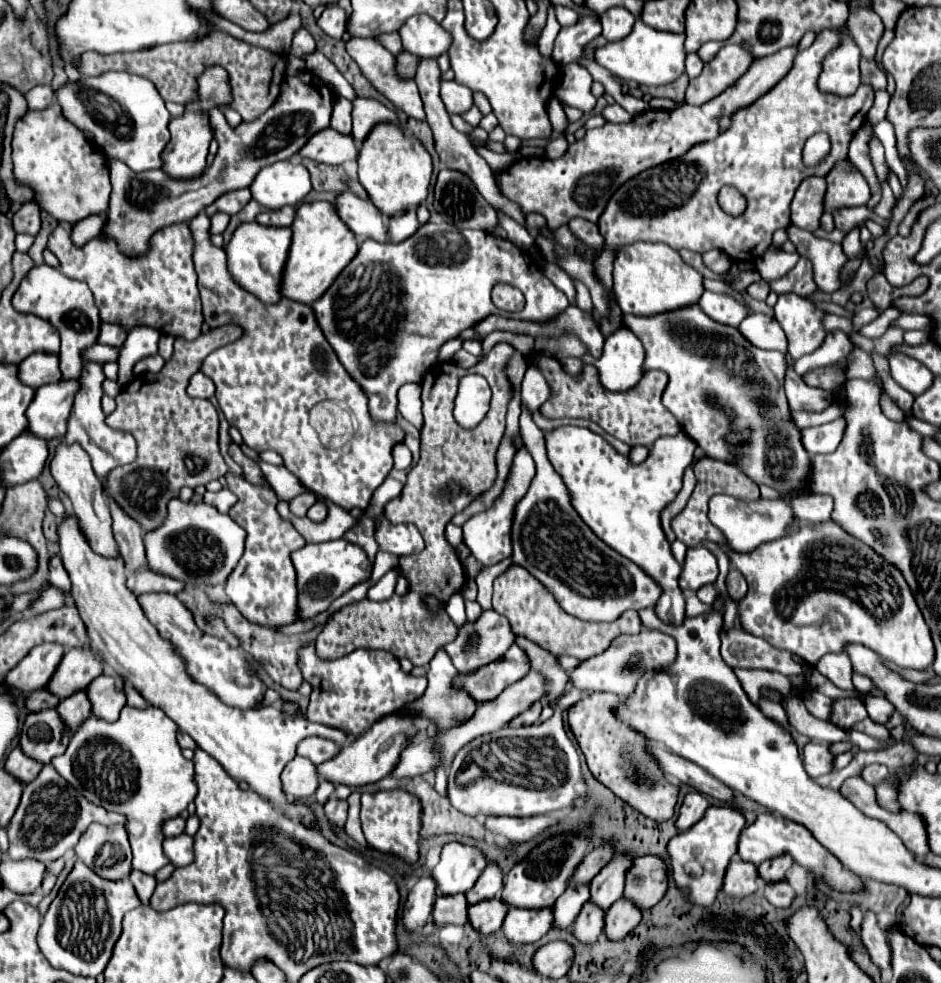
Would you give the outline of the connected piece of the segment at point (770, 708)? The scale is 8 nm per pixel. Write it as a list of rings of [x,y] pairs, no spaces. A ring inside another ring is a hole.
[[[760,697],[760,711],[762,711],[766,717],[782,723],[782,725],[790,731],[790,725],[788,725],[788,721],[786,721],[786,713],[784,713],[784,709],[782,709],[780,703],[770,703],[768,699]]]

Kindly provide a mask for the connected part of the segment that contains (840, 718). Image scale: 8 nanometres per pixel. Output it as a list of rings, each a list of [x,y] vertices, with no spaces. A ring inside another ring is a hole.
[[[843,698],[833,701],[830,722],[841,729],[850,729],[854,723],[864,721],[866,717],[866,707],[858,699]]]

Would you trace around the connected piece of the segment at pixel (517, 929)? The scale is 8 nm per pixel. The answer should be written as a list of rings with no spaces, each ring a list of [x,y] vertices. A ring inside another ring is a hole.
[[[510,909],[502,925],[512,943],[536,943],[554,925],[554,909]]]

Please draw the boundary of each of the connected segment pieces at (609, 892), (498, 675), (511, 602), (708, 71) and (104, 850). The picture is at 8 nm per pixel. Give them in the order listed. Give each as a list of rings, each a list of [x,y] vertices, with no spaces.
[[[614,855],[614,859],[592,879],[590,901],[596,901],[596,905],[604,905],[604,909],[616,903],[624,895],[626,873],[632,869],[632,863],[632,855]]]
[[[514,643],[498,661],[492,661],[472,673],[458,675],[454,687],[466,691],[474,701],[490,701],[496,699],[508,685],[520,681],[528,671],[528,655]]]
[[[512,565],[506,573],[500,575],[500,579],[496,579],[492,605],[500,615],[508,617],[512,631],[516,635],[528,637],[530,641],[538,643],[540,647],[548,649],[554,655],[572,655],[578,659],[588,659],[588,657],[600,655],[610,647],[610,643],[618,635],[640,633],[640,629],[642,629],[636,611],[622,613],[612,623],[586,623],[586,621],[580,621],[580,619],[564,613],[560,609],[560,605],[556,605],[556,599],[520,565]]]
[[[726,43],[716,57],[704,65],[702,73],[690,79],[690,85],[684,95],[684,103],[702,105],[712,97],[720,95],[724,89],[734,85],[742,73],[746,73],[748,65],[752,65],[754,57],[740,45]]]
[[[90,825],[76,845],[76,857],[80,861],[84,861],[94,873],[98,873],[100,877],[104,877],[108,881],[124,879],[132,871],[130,859],[124,859],[124,839],[128,839],[124,825],[114,825],[112,829],[104,827],[104,825]]]

